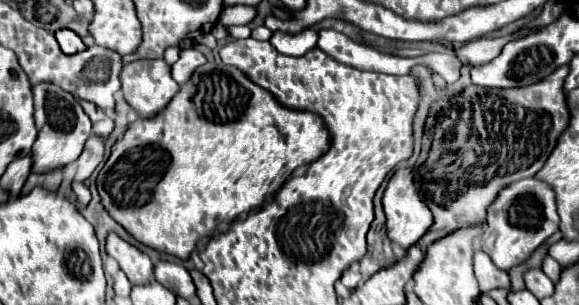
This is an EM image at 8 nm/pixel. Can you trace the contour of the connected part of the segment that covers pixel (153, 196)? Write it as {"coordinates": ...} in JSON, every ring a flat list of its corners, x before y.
{"coordinates":[[207,62,193,72,191,80,183,84,161,114,139,118,127,126,123,138,113,144,111,156,99,170,95,184,109,216,137,242,187,260,199,240,211,234,219,222,233,222,241,214,259,208,297,166,317,160,327,148,329,134,317,114,289,110,243,76,241,70]]}

